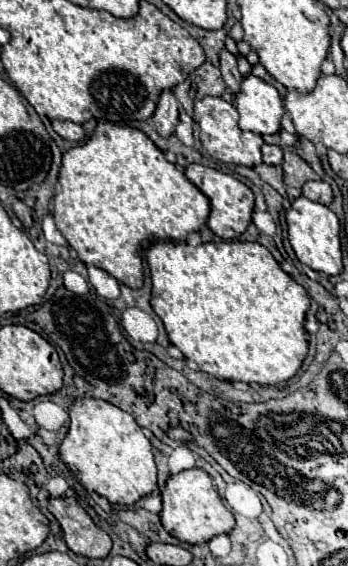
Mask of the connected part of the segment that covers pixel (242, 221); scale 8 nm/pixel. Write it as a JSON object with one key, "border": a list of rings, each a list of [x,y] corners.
{"border":[[[188,165],[186,167],[186,177],[210,199],[210,217],[208,217],[208,227],[222,239],[236,239],[246,231],[246,227],[252,223],[252,211],[254,211],[254,193],[248,185],[244,185],[240,179],[220,173],[212,167],[204,165]]]}

